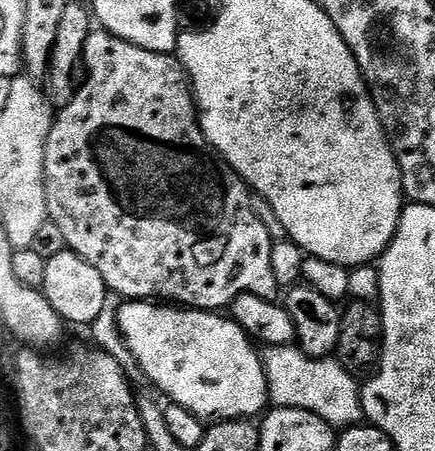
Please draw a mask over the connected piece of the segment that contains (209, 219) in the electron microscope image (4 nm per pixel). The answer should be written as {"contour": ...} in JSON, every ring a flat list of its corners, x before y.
{"contour":[[92,29,89,40,85,40,83,53,83,70,87,74,87,83,80,85,70,95,67,107,54,115,51,131,45,144,45,200,47,201,47,217,53,224,61,228,66,242,66,249,81,256,105,280,108,291,112,295,120,294,123,300,158,300,163,304,178,304,192,310,210,310,223,312,230,307,237,296,252,294,270,302,280,297,281,288,277,279,273,277,271,267,271,237,257,220,253,213,252,191,242,176,225,165,222,158,212,150,199,126,199,115,195,109,195,99,192,95,187,73,183,70,183,63,178,57,169,54,149,52,137,44,129,44,108,30]]}

